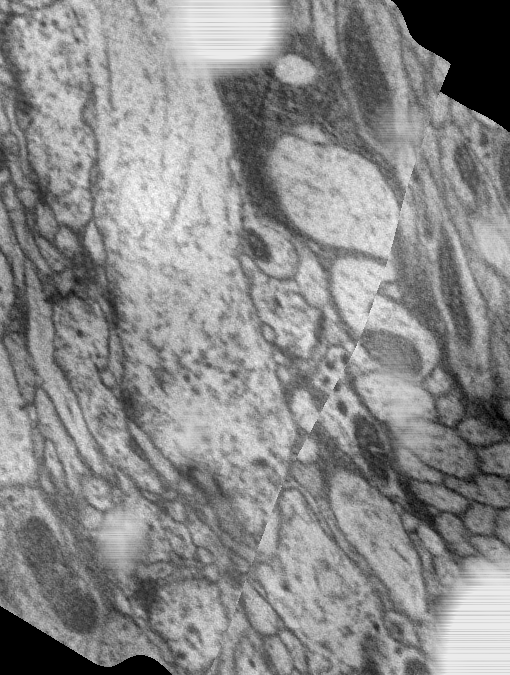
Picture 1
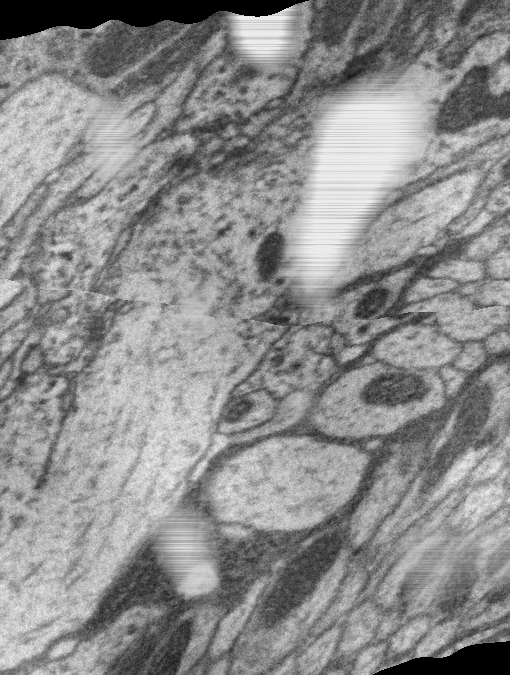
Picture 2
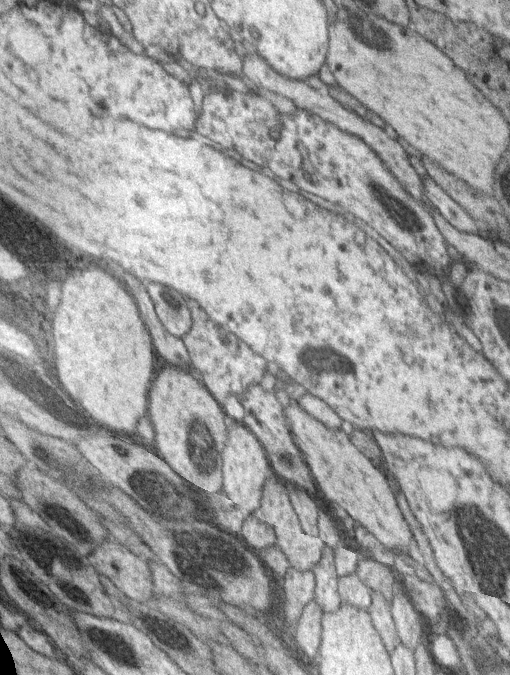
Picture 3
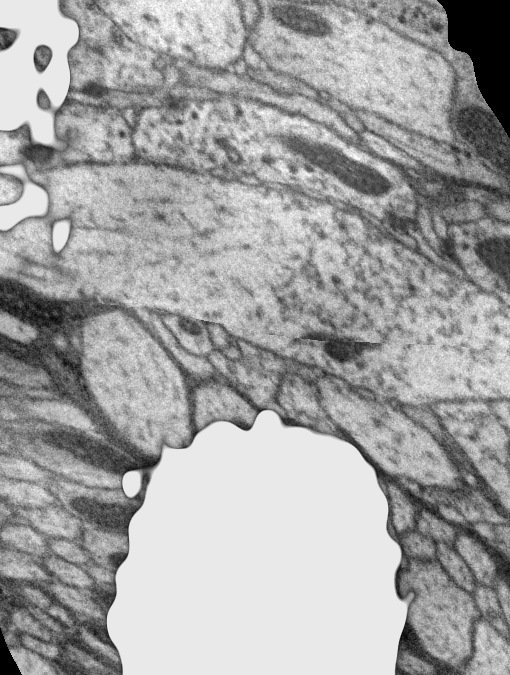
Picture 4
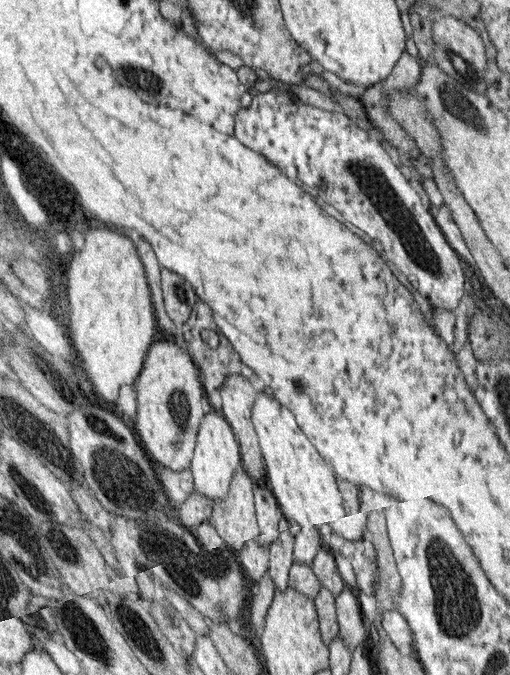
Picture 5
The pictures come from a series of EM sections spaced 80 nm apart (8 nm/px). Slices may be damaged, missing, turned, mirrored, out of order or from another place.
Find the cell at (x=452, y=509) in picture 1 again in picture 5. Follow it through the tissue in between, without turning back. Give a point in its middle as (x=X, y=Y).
(x=308, y=542)

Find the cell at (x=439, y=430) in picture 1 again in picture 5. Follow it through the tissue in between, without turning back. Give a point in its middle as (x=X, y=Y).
(x=235, y=518)

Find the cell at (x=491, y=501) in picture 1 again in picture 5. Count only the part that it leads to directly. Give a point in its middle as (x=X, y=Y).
(x=281, y=557)

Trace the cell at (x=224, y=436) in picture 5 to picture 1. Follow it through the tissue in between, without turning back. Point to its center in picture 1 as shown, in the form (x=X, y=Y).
(x=393, y=401)

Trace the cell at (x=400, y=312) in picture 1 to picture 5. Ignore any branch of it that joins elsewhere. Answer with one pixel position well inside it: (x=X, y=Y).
(x=170, y=393)

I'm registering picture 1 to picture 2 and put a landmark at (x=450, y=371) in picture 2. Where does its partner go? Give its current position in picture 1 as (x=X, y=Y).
(x=427, y=387)

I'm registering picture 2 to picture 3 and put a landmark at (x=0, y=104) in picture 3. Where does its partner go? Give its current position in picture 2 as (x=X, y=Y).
(x=30, y=570)

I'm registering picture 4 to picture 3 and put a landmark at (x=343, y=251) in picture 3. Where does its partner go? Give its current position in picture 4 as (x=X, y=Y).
(x=315, y=231)

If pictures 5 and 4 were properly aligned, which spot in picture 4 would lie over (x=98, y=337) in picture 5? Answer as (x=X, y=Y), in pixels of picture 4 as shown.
(x=138, y=405)

